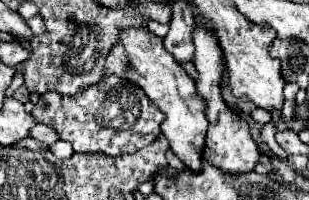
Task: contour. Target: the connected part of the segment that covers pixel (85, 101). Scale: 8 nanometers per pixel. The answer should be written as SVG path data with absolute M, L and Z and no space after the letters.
M107 77L85 89L85 93L77 93L73 97L45 93L39 97L33 117L37 117L39 123L55 127L59 137L69 141L75 151L105 155L135 153L143 145L155 141L163 123L163 113L145 97L145 93L137 85L121 81L119 77Z

